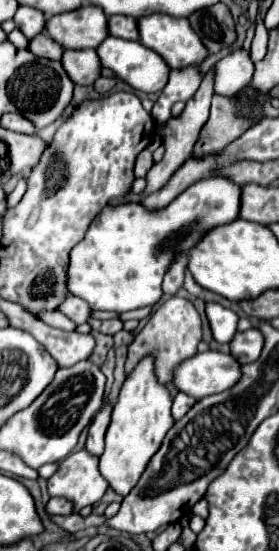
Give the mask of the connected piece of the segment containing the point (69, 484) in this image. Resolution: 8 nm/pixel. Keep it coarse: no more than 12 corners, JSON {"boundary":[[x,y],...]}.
{"boundary":[[72,452],[48,478],[50,496],[66,496],[76,512],[108,488],[98,458]]}

